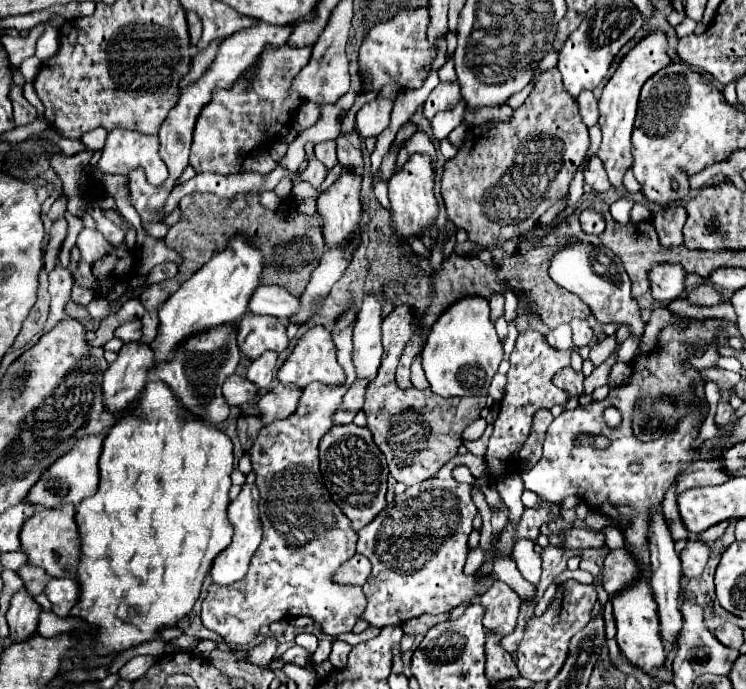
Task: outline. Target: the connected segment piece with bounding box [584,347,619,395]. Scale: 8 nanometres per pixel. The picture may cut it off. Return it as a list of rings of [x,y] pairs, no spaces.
[[[619,347],[615,352],[601,365],[594,368],[590,376],[584,380],[584,394],[590,395],[596,388],[607,385],[608,377],[611,367],[617,362],[617,353]]]

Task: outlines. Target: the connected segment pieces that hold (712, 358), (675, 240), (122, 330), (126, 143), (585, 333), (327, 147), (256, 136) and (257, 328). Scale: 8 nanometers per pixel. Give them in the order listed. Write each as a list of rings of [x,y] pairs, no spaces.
[[[712,344],[701,357],[690,355],[690,363],[695,369],[701,370],[714,367],[720,357],[717,351],[717,345]]]
[[[669,207],[669,211],[661,211],[661,213],[655,213],[655,219],[653,219],[653,225],[655,225],[655,231],[657,231],[657,237],[659,237],[659,243],[663,247],[675,247],[675,245],[681,245],[683,243],[683,225],[685,225],[685,219],[687,219],[687,211],[685,207]]]
[[[135,319],[135,321],[129,321],[129,323],[123,323],[115,329],[115,337],[123,339],[123,343],[133,343],[133,341],[139,341],[141,339],[141,321]]]
[[[109,131],[103,155],[97,163],[103,173],[129,175],[131,169],[143,167],[151,185],[161,185],[167,179],[167,167],[159,157],[157,135],[143,135],[139,131]]]
[[[573,319],[571,329],[573,329],[575,347],[585,347],[585,345],[589,345],[593,341],[593,329],[587,325],[585,319]]]
[[[335,140],[316,144],[314,153],[316,158],[325,165],[327,170],[331,170],[338,163]]]
[[[289,45],[283,47],[269,47],[265,55],[261,55],[261,65],[255,71],[253,87],[247,91],[245,87],[237,85],[231,91],[217,91],[213,101],[201,111],[193,145],[191,145],[191,165],[198,173],[213,172],[221,175],[241,171],[241,153],[251,153],[259,145],[269,139],[281,137],[287,125],[291,123],[293,111],[303,103],[303,97],[289,95],[289,87],[293,77],[305,67],[309,61],[311,47],[291,49]]]
[[[245,313],[239,323],[237,343],[241,347],[241,353],[247,359],[255,361],[265,351],[283,353],[289,345],[289,339],[285,333],[285,325],[279,319]]]

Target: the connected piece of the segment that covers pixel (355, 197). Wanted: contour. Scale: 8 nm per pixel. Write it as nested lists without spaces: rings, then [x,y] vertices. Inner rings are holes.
[[[341,167],[339,179],[319,197],[319,215],[325,219],[323,237],[329,249],[341,247],[357,229],[361,217],[361,177]]]

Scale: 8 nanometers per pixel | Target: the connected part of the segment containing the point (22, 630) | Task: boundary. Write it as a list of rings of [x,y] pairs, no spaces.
[[[21,589],[7,611],[7,623],[9,623],[9,637],[13,643],[21,643],[29,639],[29,635],[35,633],[37,619],[39,619],[41,607],[35,603],[35,599]]]

